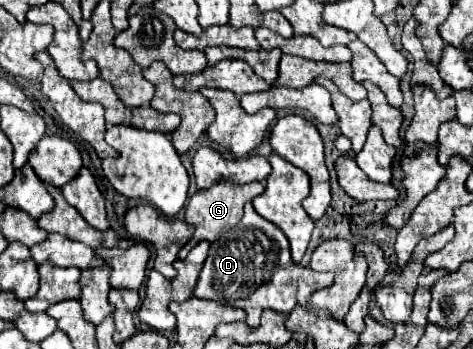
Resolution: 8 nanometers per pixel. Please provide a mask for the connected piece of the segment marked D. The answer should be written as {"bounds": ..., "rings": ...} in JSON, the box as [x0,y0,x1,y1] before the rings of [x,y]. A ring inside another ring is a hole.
{"bounds":[194,203,332,327],"rings":[[[246,203],[242,221],[224,237],[212,243],[208,259],[198,277],[194,297],[210,299],[228,307],[246,311],[246,325],[258,327],[264,309],[290,313],[296,305],[308,307],[314,291],[332,285],[332,275],[316,273],[310,267],[292,263],[286,235],[266,219],[262,219],[252,203]]]}

